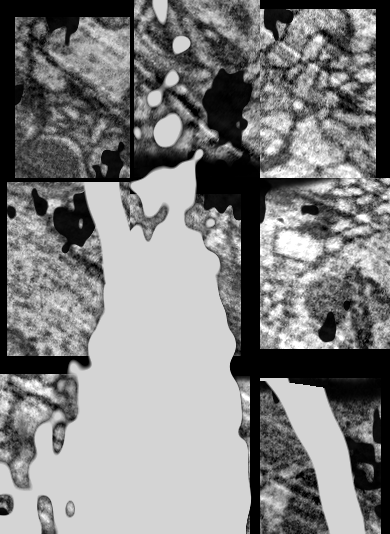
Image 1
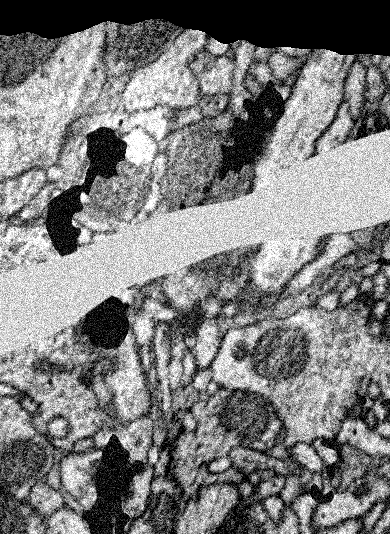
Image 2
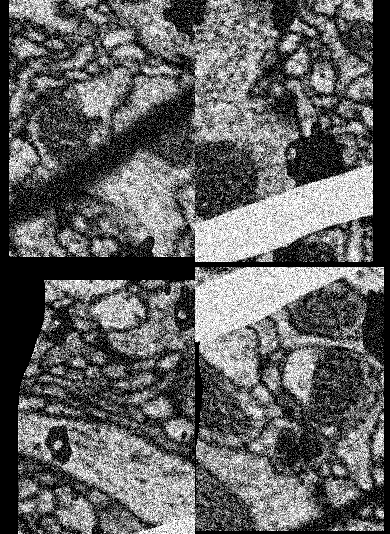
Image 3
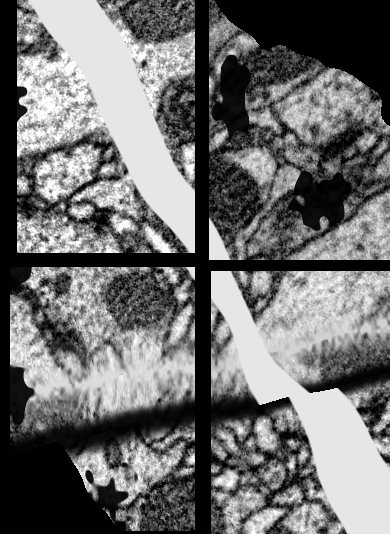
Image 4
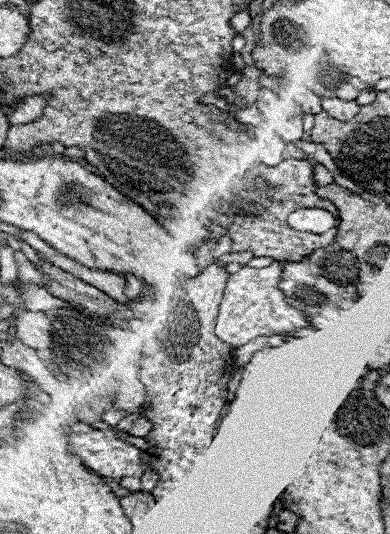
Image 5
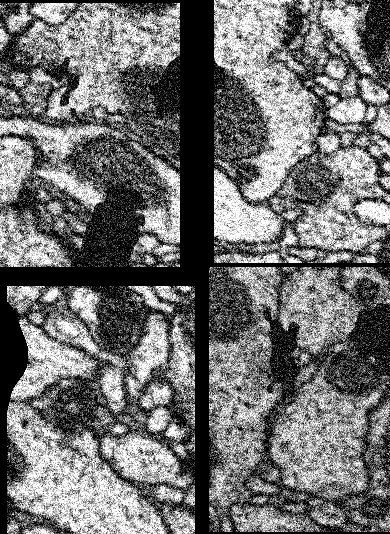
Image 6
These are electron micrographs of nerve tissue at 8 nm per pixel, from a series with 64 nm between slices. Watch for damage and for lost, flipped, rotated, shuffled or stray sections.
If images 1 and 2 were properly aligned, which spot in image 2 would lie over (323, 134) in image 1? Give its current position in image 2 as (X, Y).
(338, 281)

